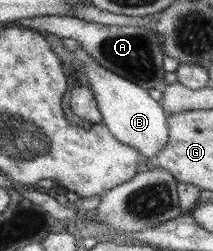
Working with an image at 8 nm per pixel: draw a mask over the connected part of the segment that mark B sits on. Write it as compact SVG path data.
M62 39L62 42L70 51L77 54L78 60L85 62L84 77L97 103L101 115L100 123L104 124L109 129L110 135L122 142L122 145L129 145L148 161L155 159L169 139L168 117L161 104L152 100L148 91L141 89L137 83L126 81L111 70L98 65L88 53L81 51L81 45L78 45L77 41Z

